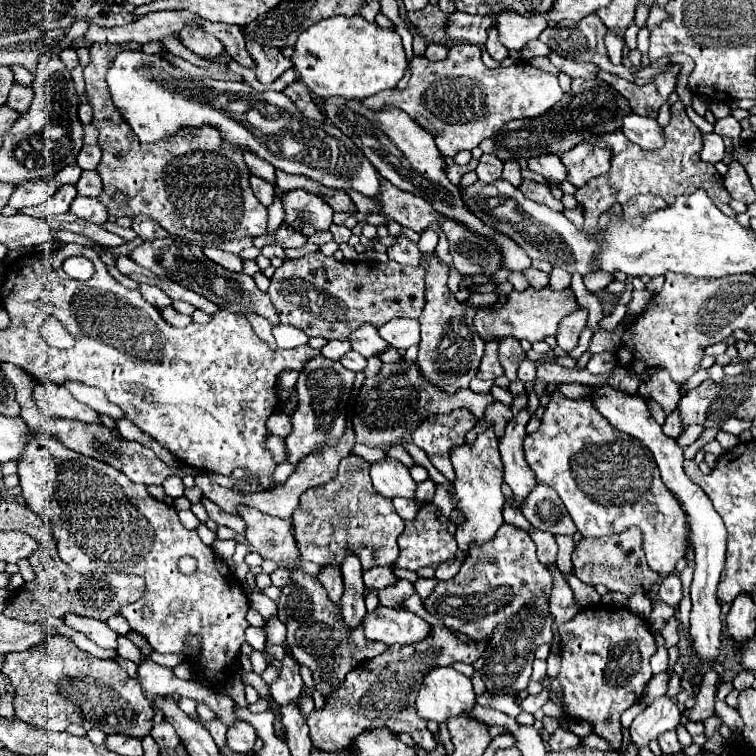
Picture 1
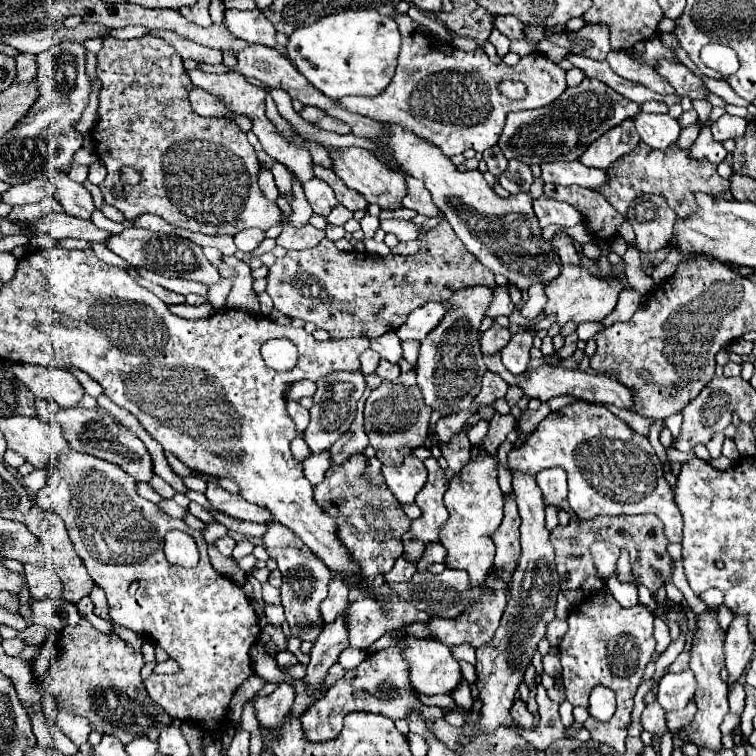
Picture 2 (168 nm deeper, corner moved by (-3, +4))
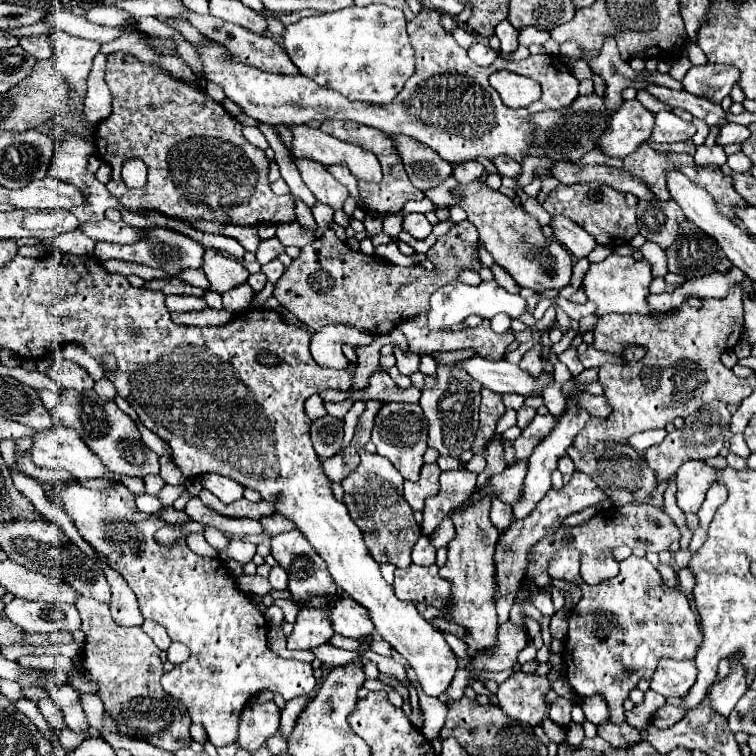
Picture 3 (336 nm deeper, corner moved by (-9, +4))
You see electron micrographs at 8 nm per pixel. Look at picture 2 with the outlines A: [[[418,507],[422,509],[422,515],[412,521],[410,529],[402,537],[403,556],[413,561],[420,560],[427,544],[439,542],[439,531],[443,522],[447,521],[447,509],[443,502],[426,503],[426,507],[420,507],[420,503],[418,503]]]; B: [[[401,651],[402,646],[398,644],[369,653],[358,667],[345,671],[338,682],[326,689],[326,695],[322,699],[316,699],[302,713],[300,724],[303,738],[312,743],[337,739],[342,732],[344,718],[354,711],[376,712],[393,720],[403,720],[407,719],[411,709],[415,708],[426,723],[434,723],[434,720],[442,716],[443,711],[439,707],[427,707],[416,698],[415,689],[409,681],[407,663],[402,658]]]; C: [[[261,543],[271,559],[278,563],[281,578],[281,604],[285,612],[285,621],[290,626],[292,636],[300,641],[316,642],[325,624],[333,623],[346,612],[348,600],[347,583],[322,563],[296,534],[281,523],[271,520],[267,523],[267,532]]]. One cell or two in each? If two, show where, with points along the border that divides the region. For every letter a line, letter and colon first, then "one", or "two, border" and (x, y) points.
A: one
B: one
C: two, border (334, 575), (329, 580), (327, 595), (321, 601), (318, 608), (318, 615), (324, 624)

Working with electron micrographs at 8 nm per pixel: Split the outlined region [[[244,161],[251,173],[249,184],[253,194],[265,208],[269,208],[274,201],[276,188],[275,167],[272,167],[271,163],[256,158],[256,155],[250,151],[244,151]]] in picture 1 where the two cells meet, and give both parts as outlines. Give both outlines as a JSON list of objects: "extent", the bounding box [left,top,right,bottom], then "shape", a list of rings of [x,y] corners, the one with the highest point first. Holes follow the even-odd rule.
[{"extent":[244,151,276,189],"shape":[[[244,151],[244,161],[251,175],[260,177],[263,181],[271,183],[274,189],[276,188],[276,169],[272,167],[271,163],[263,162],[262,159],[256,158],[256,155],[253,155],[250,151]]]},{"extent":[249,175,275,208],"shape":[[[255,175],[250,176],[249,184],[255,197],[257,197],[265,208],[269,208],[274,201],[275,189],[273,185],[267,183],[267,181],[263,181],[263,179],[256,177]]]}]

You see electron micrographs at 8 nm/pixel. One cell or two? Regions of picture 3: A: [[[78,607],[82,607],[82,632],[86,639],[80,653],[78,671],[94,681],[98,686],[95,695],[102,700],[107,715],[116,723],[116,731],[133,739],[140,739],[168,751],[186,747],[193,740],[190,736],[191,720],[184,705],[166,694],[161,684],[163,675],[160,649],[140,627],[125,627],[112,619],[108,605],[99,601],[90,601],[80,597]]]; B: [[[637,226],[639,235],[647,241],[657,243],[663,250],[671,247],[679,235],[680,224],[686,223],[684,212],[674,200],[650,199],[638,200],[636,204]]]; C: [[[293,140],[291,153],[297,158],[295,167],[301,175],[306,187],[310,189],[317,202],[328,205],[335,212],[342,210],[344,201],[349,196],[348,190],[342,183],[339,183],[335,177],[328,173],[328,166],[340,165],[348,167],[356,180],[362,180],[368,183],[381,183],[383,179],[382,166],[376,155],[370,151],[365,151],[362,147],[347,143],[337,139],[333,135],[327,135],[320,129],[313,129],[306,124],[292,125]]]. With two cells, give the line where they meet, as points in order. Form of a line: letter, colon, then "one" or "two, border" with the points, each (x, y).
A: one
B: one
C: two, border (297, 158), (310, 158), (327, 167)

